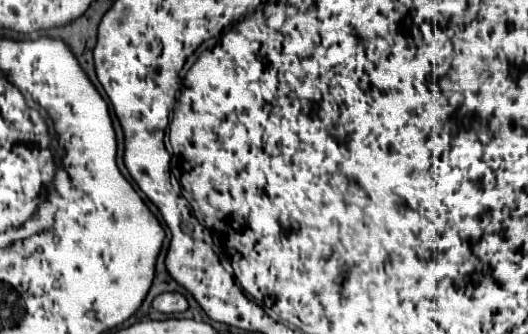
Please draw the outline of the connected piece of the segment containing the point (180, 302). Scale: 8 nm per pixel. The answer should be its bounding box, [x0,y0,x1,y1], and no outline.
[153,293,189,313]

